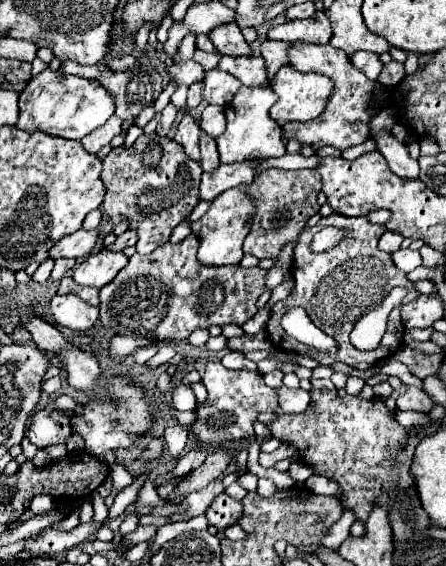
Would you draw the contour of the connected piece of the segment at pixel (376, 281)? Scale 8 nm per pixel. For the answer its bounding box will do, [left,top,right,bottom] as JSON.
[268,212,418,371]

